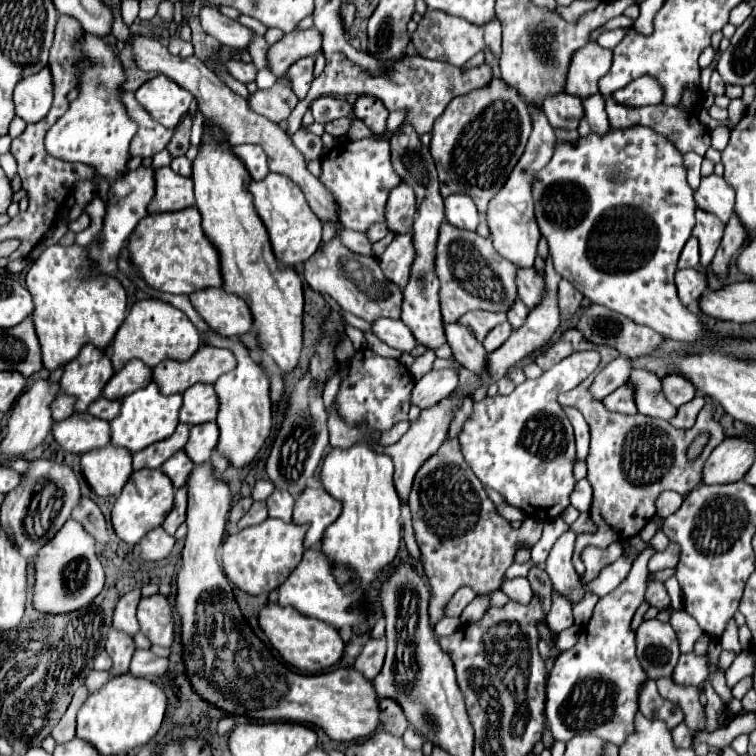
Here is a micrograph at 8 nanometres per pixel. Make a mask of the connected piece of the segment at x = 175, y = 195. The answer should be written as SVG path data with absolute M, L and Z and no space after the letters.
M160 167L154 173L156 191L148 203L148 213L178 211L194 205L194 183L190 177L182 177L170 167Z

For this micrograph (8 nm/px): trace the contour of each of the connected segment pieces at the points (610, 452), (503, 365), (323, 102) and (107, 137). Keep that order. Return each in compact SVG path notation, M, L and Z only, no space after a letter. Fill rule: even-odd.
M588 377L578 387L558 397L562 407L576 407L584 415L586 423L590 425L590 435L592 435L590 455L586 459L588 463L586 477L594 489L590 517L596 525L596 532L577 535L572 563L578 575L584 575L584 563L580 559L582 551L588 546L606 549L618 539L636 537L642 531L642 527L652 519L654 501L662 491L674 489L676 493L686 495L692 489L696 489L702 481L704 461L714 451L714 447L720 445L724 439L724 429L712 417L710 405L706 405L700 411L694 427L676 429L664 419L652 419L644 415L628 417L622 413L608 413L602 401L592 401L592 397L588 397L588 385L592 385L592 377ZM702 431L710 433L710 443L706 445L704 455L700 455L696 463L688 463L686 447Z
M550 259L546 261L544 279L546 279L546 285L548 285L548 295L544 297L544 301L540 303L538 309L532 309L532 311L530 311L526 323L524 323L520 329L514 329L514 333L508 337L508 341L506 341L500 349L488 353L488 375L486 375L482 381L490 381L490 383L498 381L498 379L506 373L508 367L512 367L514 363L522 361L522 359L528 357L530 353L540 351L540 349L552 339L552 335L554 335L554 331L558 329L558 323L560 323L560 317L558 317L558 305L556 305L556 289L558 289L558 281L560 281L562 277L554 271Z
M324 95L316 101L312 101L310 105L310 111L314 115L314 121L318 123L326 123L330 119L336 119L336 117L342 117L342 115L350 115L352 113L352 105L344 99L338 99L338 97L332 97L332 95Z
M86 33L84 39L84 63L80 65L80 97L70 103L70 109L52 125L46 133L46 149L50 155L86 163L96 169L96 175L104 175L108 181L100 183L100 197L106 199L106 191L126 171L128 145L136 133L136 123L130 121L124 105L118 101L118 89L124 81L124 73L116 53L100 41L96 35Z

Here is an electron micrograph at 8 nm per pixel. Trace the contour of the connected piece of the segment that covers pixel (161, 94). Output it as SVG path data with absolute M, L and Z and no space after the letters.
M164 75L146 81L136 91L136 101L150 113L156 123L168 129L174 129L182 121L192 99L192 93Z

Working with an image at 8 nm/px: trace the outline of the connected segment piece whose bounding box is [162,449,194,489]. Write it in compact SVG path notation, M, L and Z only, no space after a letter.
M184 449L180 453L174 453L164 465L162 465L162 471L172 479L174 487L180 489L182 485L186 485L190 473L194 469L194 463L192 459L188 459L188 455L184 453Z

